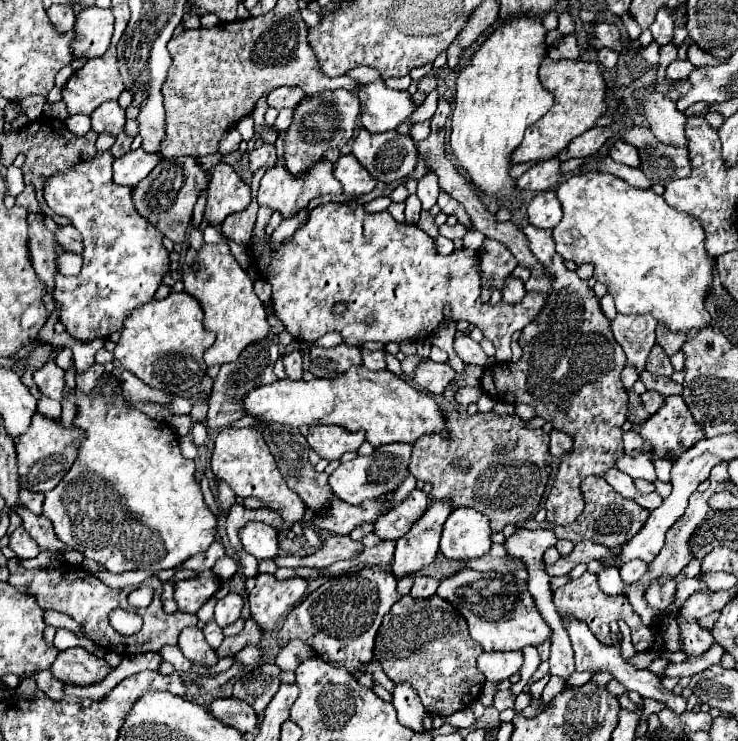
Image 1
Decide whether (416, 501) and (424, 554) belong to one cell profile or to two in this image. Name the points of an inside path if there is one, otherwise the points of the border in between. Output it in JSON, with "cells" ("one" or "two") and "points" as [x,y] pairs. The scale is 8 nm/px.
{"cells":"two","points":[[395,542],[410,531],[415,522],[419,521],[419,518],[422,518],[423,512],[426,512],[431,501]]}

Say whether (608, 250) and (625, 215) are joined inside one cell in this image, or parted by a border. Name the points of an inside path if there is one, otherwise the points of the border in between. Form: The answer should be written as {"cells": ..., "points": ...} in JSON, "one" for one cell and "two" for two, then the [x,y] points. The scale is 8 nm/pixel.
{"cells":"one","points":[[606,229]]}

